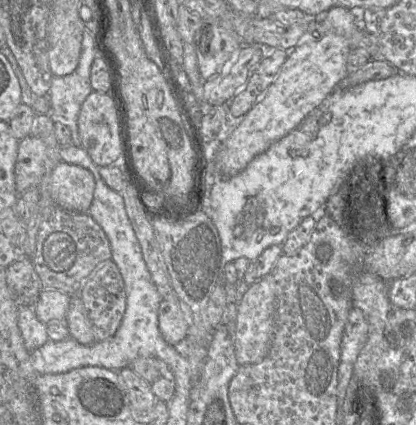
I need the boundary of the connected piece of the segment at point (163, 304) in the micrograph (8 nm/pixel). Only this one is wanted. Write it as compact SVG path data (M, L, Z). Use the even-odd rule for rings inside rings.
M173 292L160 302L158 328L166 343L176 346L188 335L188 325L179 307L179 300Z

